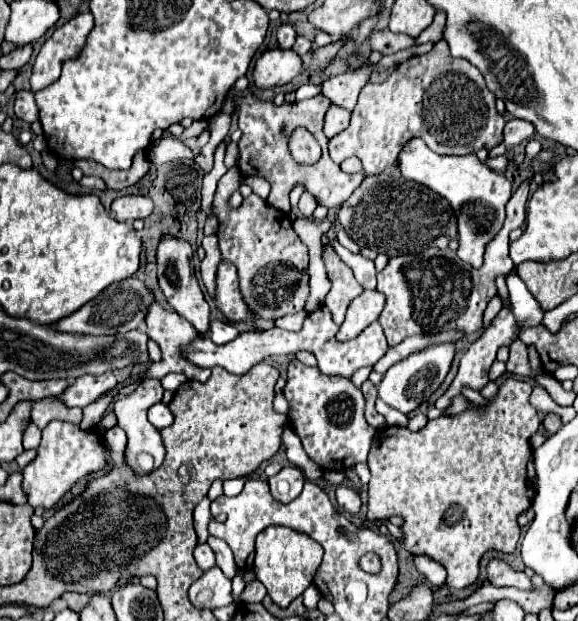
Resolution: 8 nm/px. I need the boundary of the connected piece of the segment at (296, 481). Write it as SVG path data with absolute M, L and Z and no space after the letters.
M287 466L279 474L269 478L269 486L279 502L291 502L297 494L301 494L303 480L305 476L297 466Z

